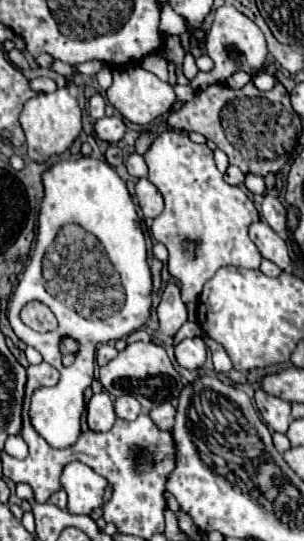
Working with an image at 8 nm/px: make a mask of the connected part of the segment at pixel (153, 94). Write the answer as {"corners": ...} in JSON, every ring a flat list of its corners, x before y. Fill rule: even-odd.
{"corners":[[124,65,118,67,114,71,114,81,106,91,108,101,122,113,124,119,138,123,138,125,146,125,150,121,154,121,158,115,168,113,172,103,174,103,174,91,170,83,160,81,154,73,142,69,140,65]]}

